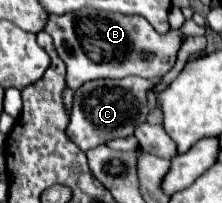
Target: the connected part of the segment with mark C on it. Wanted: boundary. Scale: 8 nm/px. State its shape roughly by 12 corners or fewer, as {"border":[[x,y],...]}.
{"border":[[139,76],[75,90],[67,138],[87,152],[147,122]]}

